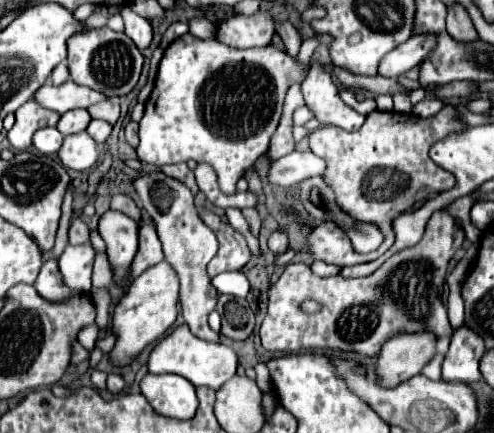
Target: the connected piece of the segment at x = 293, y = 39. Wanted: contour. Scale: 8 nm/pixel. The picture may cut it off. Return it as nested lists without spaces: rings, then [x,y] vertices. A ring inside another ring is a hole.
[[[277,22],[277,24],[275,24],[275,32],[283,38],[285,44],[289,44],[291,56],[297,56],[299,46],[301,46],[301,36],[299,36],[297,30],[291,26],[291,22]]]

